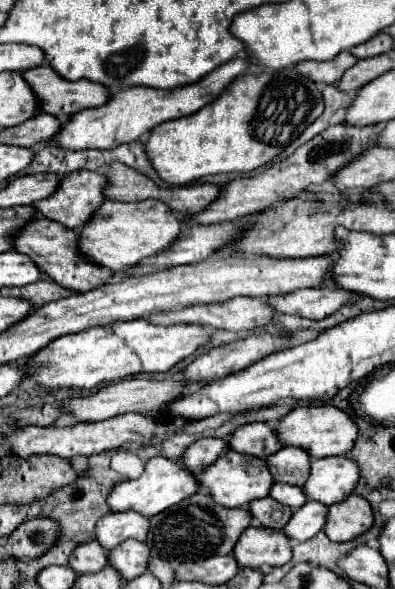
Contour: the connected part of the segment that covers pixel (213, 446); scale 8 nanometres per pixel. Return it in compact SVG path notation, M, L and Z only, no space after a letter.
M201 438L185 450L181 462L189 472L201 474L209 464L213 464L227 450L229 450L227 438Z

